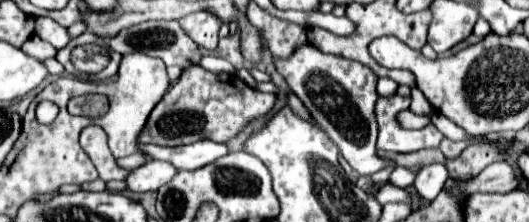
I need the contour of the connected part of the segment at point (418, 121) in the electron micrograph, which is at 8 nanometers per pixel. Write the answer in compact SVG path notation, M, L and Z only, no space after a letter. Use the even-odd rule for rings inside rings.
M404 110L402 114L398 114L398 122L402 122L402 126L406 128L424 128L430 124L430 116L420 116L420 114L414 114L412 110Z

